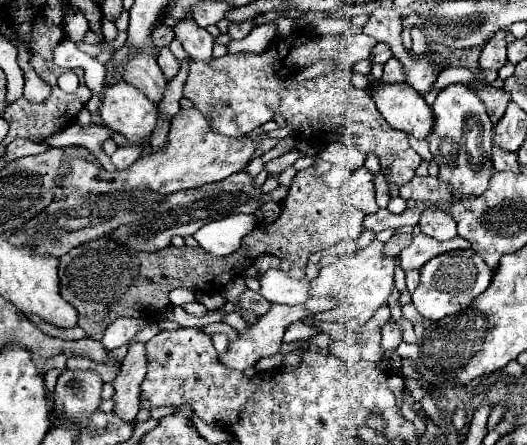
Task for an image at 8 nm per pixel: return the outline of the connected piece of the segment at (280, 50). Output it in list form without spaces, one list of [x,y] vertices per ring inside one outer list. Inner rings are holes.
[[[295,30],[289,34],[289,38],[275,38],[267,50],[259,54],[227,54],[223,58],[213,58],[209,64],[191,60],[185,82],[185,98],[201,108],[201,112],[211,116],[209,120],[213,132],[231,138],[247,136],[263,122],[273,120],[275,112],[281,112],[285,122],[289,126],[297,126],[297,132],[315,142],[313,144],[327,146],[331,142],[339,142],[347,147],[347,151],[343,151],[343,159],[336,159],[336,166],[340,166],[336,173],[339,170],[353,173],[364,165],[369,154],[375,154],[383,172],[387,174],[387,182],[401,188],[415,176],[415,168],[421,164],[421,158],[409,146],[405,132],[389,128],[372,96],[366,94],[366,90],[351,86],[350,82],[353,66],[359,60],[369,58],[375,44],[377,42],[365,34],[313,36],[307,30]],[[279,42],[289,42],[289,46]],[[319,60],[333,60],[335,70],[327,72],[325,76],[293,82],[299,72]]]

